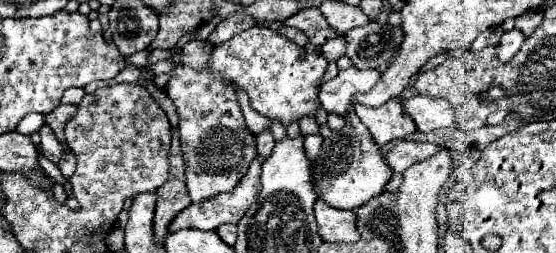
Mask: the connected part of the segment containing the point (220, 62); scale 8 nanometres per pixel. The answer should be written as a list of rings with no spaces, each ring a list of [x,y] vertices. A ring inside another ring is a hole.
[[[259,25],[217,45],[209,69],[195,71],[179,65],[165,93],[179,113],[185,181],[191,201],[199,203],[217,193],[233,191],[255,157],[255,135],[245,129],[245,119],[237,105],[237,87],[249,93],[255,111],[289,125],[295,119],[317,113],[319,79],[325,69],[327,61],[321,53],[307,51],[281,37],[277,31]]]

